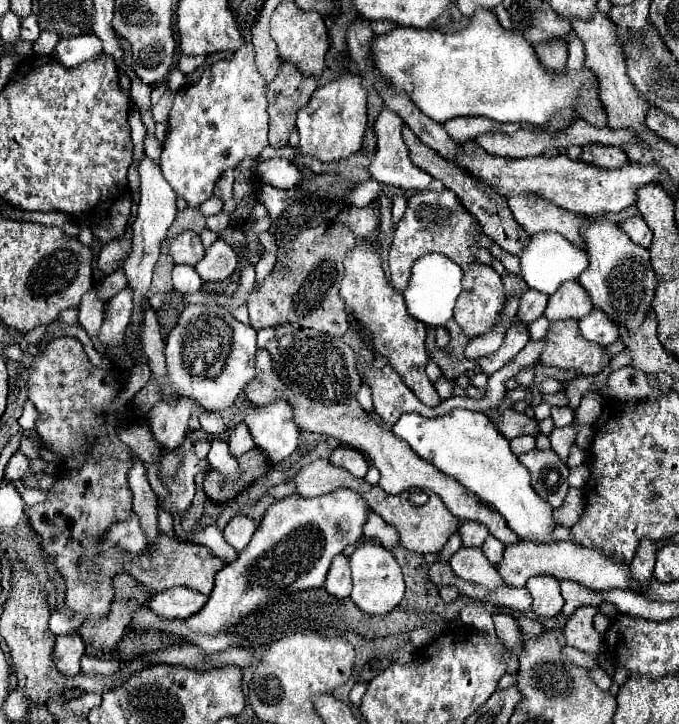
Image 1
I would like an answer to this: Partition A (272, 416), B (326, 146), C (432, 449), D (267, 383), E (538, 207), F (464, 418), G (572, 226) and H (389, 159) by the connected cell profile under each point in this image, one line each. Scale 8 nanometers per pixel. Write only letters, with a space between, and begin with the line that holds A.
A
B
C F
D
E G
H

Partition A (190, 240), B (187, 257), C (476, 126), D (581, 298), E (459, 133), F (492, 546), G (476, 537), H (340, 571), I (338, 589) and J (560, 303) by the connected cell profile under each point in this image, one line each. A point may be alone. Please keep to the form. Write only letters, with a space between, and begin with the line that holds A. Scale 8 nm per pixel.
A B
C E
D J
F
G
H I

